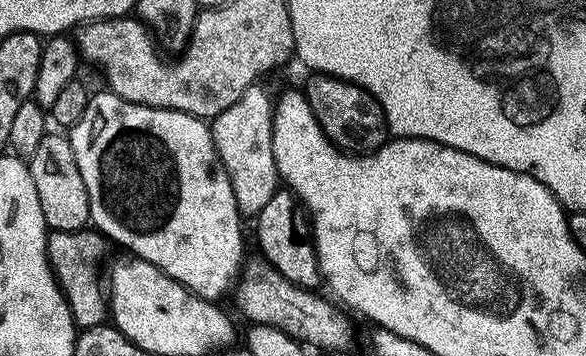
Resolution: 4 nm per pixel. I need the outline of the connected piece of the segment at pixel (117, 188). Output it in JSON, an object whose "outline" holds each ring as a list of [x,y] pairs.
{"outline":[[[112,93],[95,95],[83,120],[69,131],[69,138],[73,145],[73,153],[77,153],[77,165],[81,169],[81,178],[85,180],[85,189],[89,189],[89,205],[91,206],[91,223],[94,230],[104,235],[112,244],[120,243],[125,250],[136,259],[143,259],[152,263],[155,268],[170,279],[177,280],[181,286],[188,287],[191,292],[202,299],[223,301],[223,298],[232,294],[233,288],[241,278],[245,266],[243,259],[243,223],[241,212],[237,205],[237,197],[233,193],[233,185],[229,181],[227,171],[219,162],[219,155],[215,151],[215,142],[211,136],[210,126],[204,120],[186,115],[176,110],[161,108],[147,108],[139,104],[131,104]]]}

